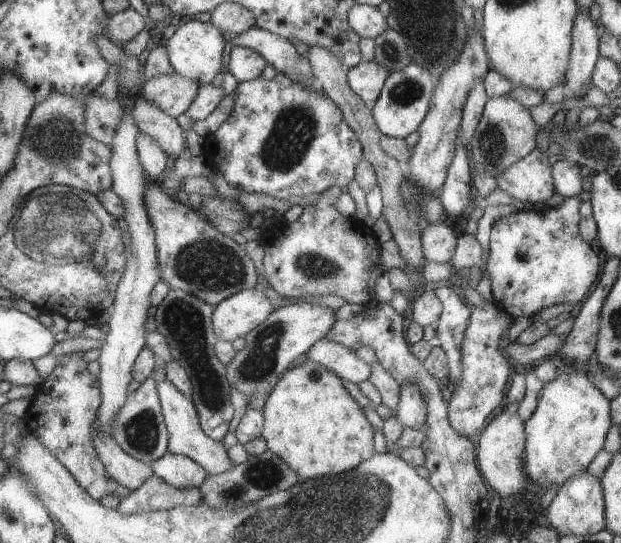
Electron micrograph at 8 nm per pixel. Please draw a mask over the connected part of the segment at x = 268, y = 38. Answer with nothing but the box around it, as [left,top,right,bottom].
[231,28,315,83]

